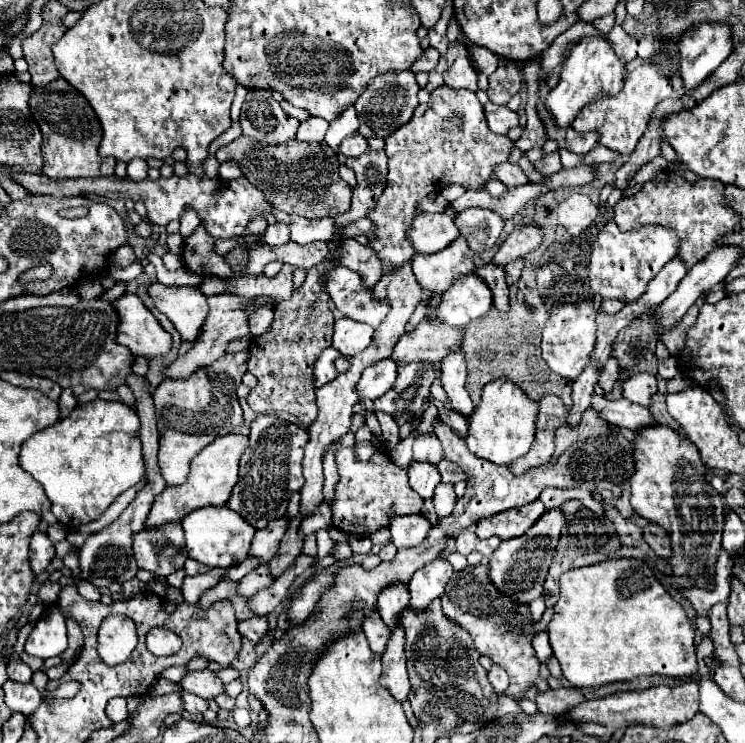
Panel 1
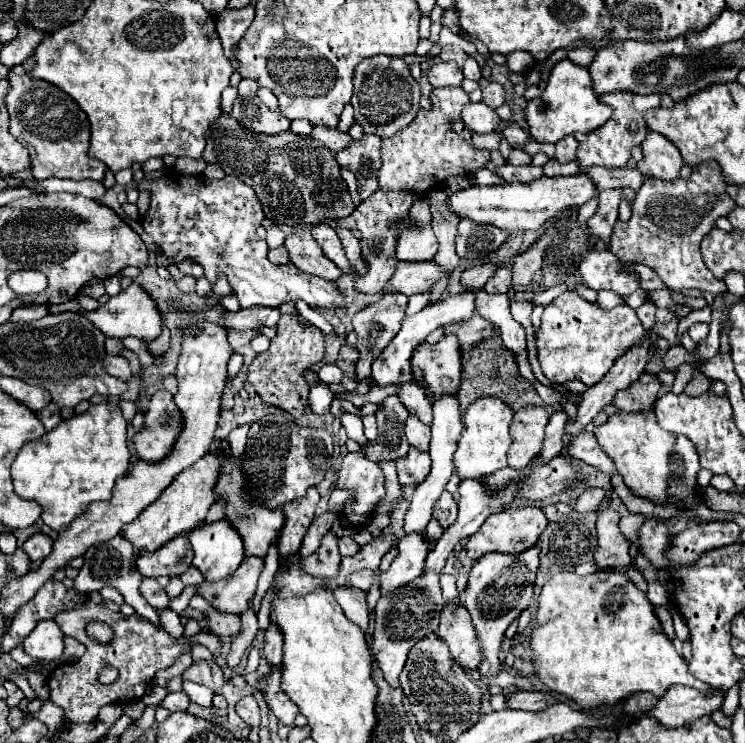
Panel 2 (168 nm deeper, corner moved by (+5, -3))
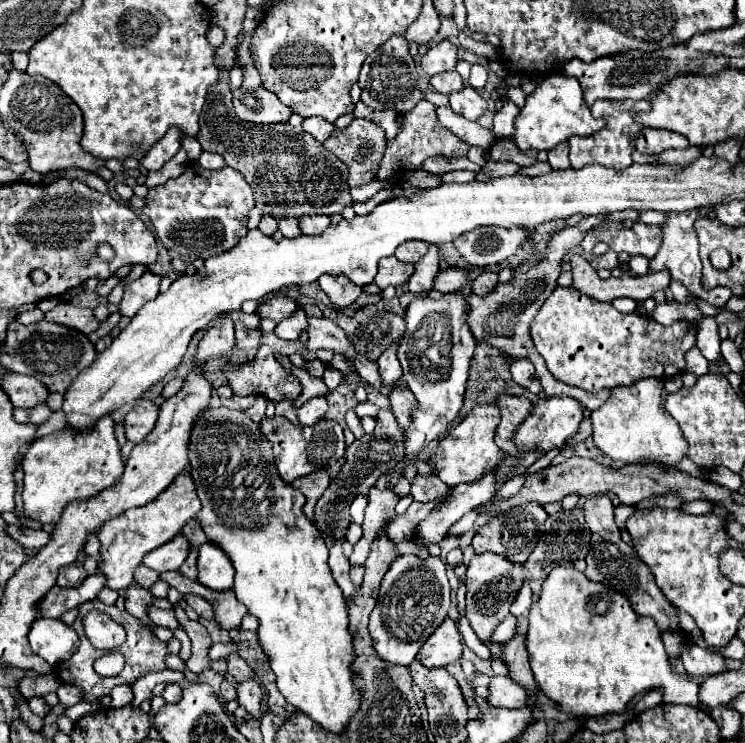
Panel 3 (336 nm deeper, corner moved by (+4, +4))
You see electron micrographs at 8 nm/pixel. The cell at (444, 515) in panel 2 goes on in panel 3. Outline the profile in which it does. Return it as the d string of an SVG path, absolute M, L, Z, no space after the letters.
M417 475L413 485L411 485L413 499L415 501L423 501L423 503L439 501L441 493L447 493L447 491L449 491L449 487L443 481L439 481L435 475L427 475L427 477Z

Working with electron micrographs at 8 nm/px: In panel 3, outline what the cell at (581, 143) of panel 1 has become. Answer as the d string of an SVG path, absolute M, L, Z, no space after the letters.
M563 141L555 149L549 151L549 165L553 169L567 169L569 167L569 157L567 155L569 155L569 145L567 145L567 141Z

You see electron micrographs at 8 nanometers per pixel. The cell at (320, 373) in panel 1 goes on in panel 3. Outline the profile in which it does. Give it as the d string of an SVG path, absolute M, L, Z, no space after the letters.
M317 395L317 397L309 399L305 405L301 405L297 415L299 415L301 425L315 425L317 421L321 421L325 417L325 411L327 411L327 397Z

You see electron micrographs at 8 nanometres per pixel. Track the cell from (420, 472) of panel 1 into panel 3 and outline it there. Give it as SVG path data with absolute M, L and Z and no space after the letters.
M459 293L445 295L439 301L429 297L413 299L405 311L405 335L399 345L399 361L403 365L403 381L419 401L419 409L413 411L413 423L405 431L407 455L423 455L431 443L445 437L453 425L459 409L463 407L465 381L469 361L475 349L475 337L471 337L467 325L467 303Z

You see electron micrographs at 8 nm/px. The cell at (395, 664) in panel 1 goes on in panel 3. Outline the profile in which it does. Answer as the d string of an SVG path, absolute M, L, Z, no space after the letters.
M399 555L381 581L377 605L369 621L369 633L379 657L391 665L409 665L423 641L443 623L449 605L451 593L441 557L429 555L427 559L419 559Z

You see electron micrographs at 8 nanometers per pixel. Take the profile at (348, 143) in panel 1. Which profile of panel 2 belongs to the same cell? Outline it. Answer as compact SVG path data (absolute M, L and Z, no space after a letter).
M314 126L312 136L316 140L320 140L326 148L330 148L332 152L340 152L342 148L346 148L346 144L352 140L350 134L340 132L340 130L330 130L330 128L322 128L322 126Z

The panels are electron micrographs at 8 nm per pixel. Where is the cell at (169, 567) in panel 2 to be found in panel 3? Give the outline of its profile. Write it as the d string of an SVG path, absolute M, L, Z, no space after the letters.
M179 533L177 537L173 537L171 541L167 541L167 545L161 545L159 549L153 549L151 553L147 553L147 557L143 557L143 565L163 573L163 571L177 571L181 567L181 563L187 559L189 555L189 541L183 533Z

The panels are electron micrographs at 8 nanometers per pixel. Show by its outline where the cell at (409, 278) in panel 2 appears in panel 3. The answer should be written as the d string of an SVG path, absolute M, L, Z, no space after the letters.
M395 255L383 257L383 261L379 261L379 273L375 277L375 285L379 285L381 289L385 289L389 285L401 287L403 283L409 281L409 277L413 275L413 271L415 271L413 265L397 261Z

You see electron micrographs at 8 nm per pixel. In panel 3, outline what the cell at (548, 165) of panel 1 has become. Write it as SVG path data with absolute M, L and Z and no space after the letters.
M487 161L485 167L477 173L477 181L487 181L491 177L505 177L505 175L515 175L521 167L517 163L495 163L495 161Z

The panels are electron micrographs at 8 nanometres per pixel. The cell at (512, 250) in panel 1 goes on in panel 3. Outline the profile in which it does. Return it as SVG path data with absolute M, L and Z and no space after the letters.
M449 267L447 271L441 271L435 279L435 289L443 291L443 293L457 293L461 291L471 279L471 271L469 269L461 269L461 267Z

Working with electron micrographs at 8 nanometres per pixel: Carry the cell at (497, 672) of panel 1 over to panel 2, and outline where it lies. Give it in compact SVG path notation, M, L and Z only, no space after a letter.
M534 546L526 552L520 552L518 556L498 556L498 554L482 556L482 560L476 560L470 570L464 606L470 612L478 642L482 646L482 662L478 666L482 674L496 676L500 670L498 652L500 652L500 642L504 638L504 632L512 624L512 620L516 620L520 612L528 608L534 594L538 552L540 550Z

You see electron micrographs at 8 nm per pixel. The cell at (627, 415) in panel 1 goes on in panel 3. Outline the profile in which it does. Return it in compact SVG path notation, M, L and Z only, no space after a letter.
M525 357L515 359L515 361L511 363L511 375L513 375L515 383L523 385L523 387L529 389L531 393L541 393L541 391L543 391L541 383L539 383L539 377L537 377L537 373L535 373L535 367L533 367L533 363L531 363L529 359L525 359Z

